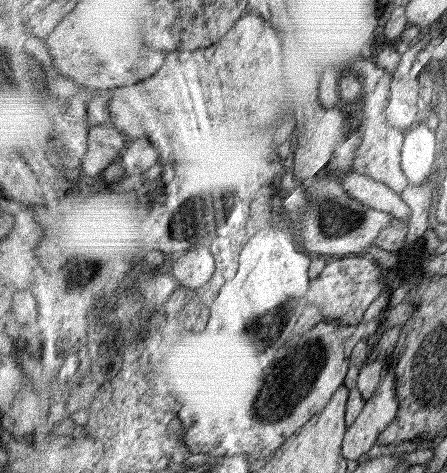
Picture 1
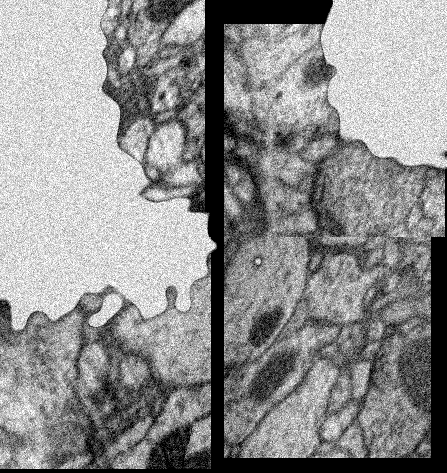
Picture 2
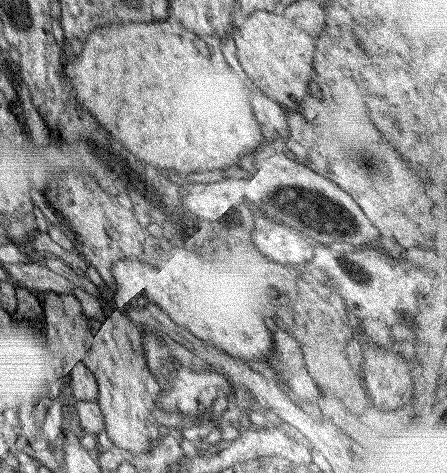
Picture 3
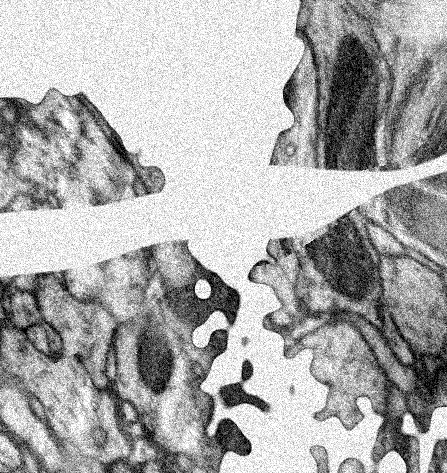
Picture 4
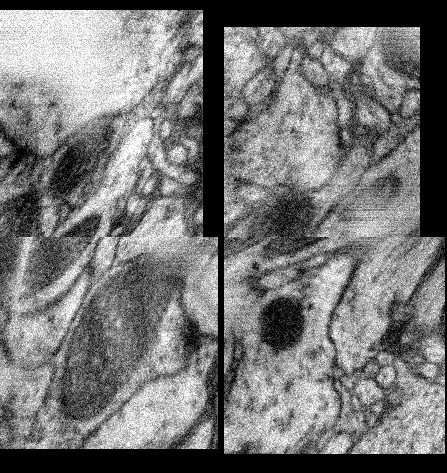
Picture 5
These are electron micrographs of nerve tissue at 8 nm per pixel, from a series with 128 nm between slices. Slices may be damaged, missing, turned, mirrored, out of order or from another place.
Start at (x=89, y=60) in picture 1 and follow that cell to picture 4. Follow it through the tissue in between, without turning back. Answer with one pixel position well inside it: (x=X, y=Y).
(x=412, y=290)

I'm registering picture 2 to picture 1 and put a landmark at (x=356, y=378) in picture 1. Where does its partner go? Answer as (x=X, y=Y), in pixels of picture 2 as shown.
(x=334, y=372)

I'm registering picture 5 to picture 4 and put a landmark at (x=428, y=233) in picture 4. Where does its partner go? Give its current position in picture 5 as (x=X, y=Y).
(x=75, y=237)

